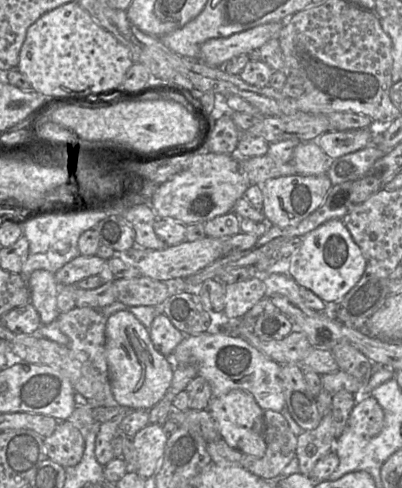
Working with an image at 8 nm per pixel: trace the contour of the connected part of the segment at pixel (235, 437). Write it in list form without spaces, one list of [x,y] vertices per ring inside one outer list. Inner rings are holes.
[[[234,389],[213,398],[207,408],[215,420],[221,438],[231,447],[246,455],[262,458],[266,452],[264,439],[264,410],[249,392]]]

